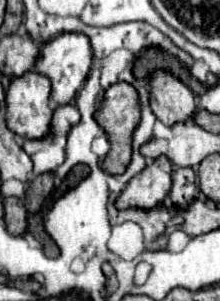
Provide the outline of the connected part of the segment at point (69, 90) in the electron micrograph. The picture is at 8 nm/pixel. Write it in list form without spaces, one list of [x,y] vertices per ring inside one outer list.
[[[62,34],[62,36],[46,42],[44,48],[42,48],[42,54],[36,62],[36,70],[50,78],[50,82],[52,82],[52,100],[58,106],[70,104],[76,98],[76,94],[82,88],[84,80],[88,78],[92,66],[94,66],[92,44],[90,44],[90,38],[84,36],[84,34]]]

